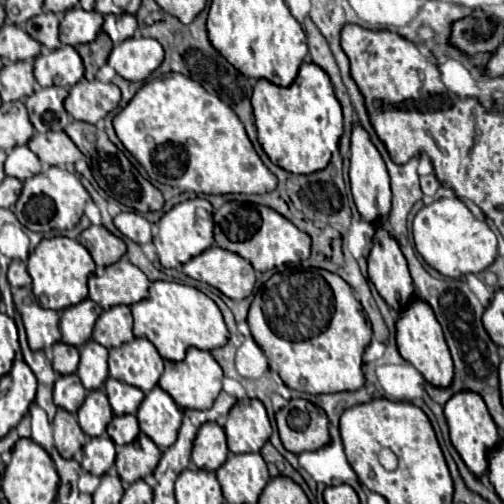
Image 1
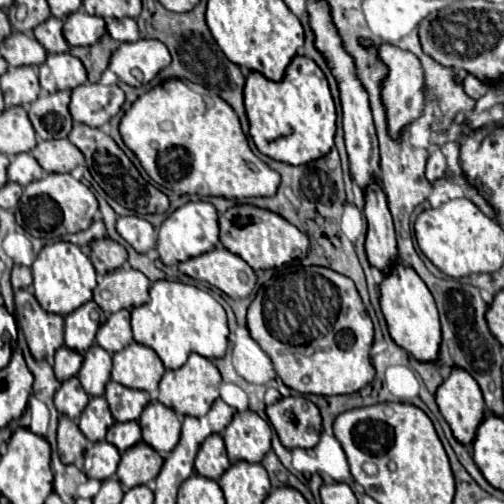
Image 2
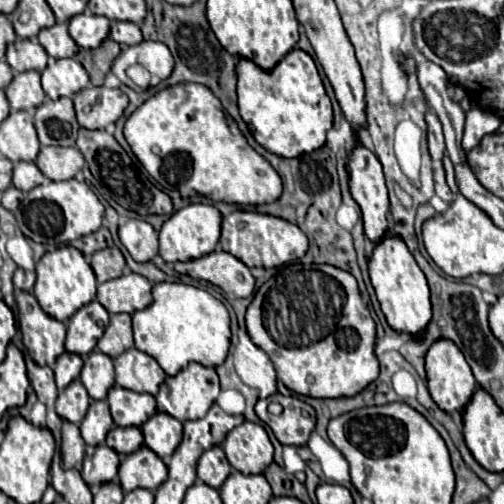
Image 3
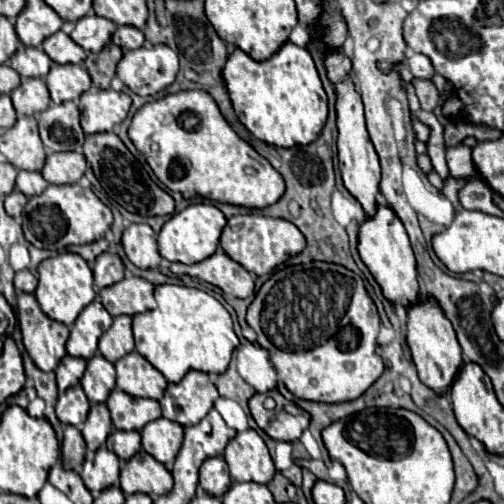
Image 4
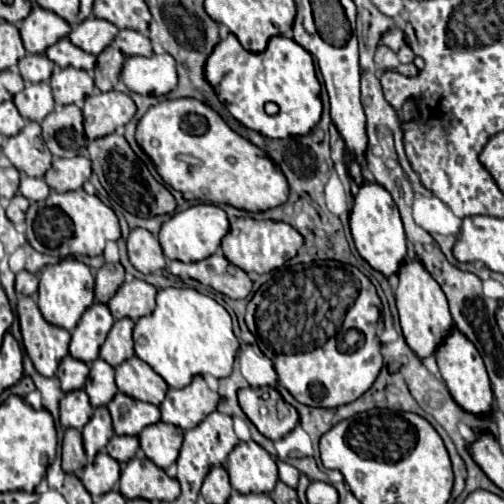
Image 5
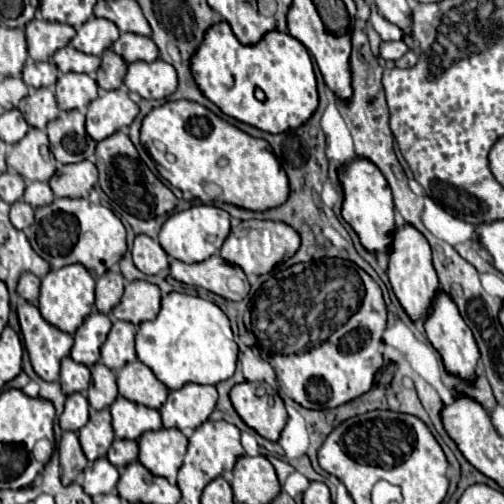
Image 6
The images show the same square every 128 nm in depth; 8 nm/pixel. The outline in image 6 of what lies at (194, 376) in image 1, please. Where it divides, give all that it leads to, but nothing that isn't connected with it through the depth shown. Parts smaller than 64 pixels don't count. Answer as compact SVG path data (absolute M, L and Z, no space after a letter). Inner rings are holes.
M184 384L180 390L168 392L168 400L160 408L164 428L198 428L208 420L218 400L214 386Z

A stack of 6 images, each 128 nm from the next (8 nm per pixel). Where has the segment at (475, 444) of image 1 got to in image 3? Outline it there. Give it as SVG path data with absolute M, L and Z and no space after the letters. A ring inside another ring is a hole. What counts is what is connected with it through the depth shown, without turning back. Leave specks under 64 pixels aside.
M440 340L428 350L426 374L428 374L428 390L432 394L432 400L448 414L464 412L464 408L470 404L470 400L478 388L468 362L464 360L462 352L450 340Z

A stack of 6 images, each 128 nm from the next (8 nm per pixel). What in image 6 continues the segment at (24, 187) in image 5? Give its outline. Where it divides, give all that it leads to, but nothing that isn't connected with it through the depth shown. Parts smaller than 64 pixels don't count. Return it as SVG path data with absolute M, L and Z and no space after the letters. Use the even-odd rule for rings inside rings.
M28 180L22 200L28 202L32 208L38 208L38 206L50 204L54 200L54 194L52 194L48 182L32 182L32 180Z

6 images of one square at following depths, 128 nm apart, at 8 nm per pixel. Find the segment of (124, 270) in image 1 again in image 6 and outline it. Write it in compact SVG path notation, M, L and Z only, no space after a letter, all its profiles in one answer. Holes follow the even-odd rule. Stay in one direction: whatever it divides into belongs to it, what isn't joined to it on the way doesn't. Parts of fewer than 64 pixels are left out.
M134 280L124 286L124 294L112 314L118 320L140 324L154 320L160 310L160 288L146 280Z

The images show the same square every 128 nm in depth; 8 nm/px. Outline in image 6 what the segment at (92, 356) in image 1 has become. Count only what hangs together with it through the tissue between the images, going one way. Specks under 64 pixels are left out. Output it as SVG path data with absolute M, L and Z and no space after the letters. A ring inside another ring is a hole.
M96 362L90 370L92 370L92 382L88 388L88 402L94 410L104 410L118 396L116 374L110 368L106 368L102 362Z

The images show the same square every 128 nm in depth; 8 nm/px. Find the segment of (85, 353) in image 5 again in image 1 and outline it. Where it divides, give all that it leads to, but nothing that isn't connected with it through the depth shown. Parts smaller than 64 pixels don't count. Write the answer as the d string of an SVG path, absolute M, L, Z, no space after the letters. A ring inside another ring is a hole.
M90 298L68 306L60 316L60 332L62 340L72 346L82 346L90 340L96 318L102 314L102 308Z

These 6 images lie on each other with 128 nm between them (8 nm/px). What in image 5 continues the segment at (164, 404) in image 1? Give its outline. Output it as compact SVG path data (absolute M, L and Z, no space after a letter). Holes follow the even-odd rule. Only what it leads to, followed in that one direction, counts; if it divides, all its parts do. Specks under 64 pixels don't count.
M156 422L150 424L140 432L140 446L144 454L160 468L168 468L172 462L176 462L180 446L182 446L184 430L176 428L172 424Z

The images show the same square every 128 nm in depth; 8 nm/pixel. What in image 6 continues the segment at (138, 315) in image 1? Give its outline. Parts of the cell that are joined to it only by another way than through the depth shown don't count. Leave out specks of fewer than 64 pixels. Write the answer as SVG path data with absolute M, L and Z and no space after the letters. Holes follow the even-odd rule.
M170 292L162 296L162 306L158 316L150 322L140 324L136 334L136 356L140 362L152 368L152 372L156 372L156 378L160 382L164 382L170 390L176 390L188 382L218 384L222 380L232 378L236 368L236 358L238 358L238 346L234 342L228 316L214 302L204 300L200 296Z

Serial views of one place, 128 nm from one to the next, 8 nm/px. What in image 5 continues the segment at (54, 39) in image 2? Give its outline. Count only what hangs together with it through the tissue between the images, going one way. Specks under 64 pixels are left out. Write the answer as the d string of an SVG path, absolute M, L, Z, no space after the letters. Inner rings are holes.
M60 38L56 44L52 44L46 50L46 56L56 62L60 68L66 66L74 66L74 68L84 68L88 74L94 70L96 64L96 56L80 50L78 46L74 46L68 38Z

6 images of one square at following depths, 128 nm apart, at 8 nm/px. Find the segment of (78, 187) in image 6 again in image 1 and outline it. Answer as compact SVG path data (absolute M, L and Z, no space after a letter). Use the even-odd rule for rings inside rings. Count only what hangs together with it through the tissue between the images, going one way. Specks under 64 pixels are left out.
M34 132L28 148L50 166L72 166L82 158L82 152L76 148L76 144L72 144L72 140L68 140L66 132Z

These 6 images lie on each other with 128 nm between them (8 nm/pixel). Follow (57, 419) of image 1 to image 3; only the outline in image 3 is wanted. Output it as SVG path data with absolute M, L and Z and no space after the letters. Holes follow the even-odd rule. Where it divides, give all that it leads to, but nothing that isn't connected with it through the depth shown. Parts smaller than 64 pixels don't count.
M64 420L62 422L62 466L76 468L84 460L84 450L86 450L86 442L82 440L78 426Z

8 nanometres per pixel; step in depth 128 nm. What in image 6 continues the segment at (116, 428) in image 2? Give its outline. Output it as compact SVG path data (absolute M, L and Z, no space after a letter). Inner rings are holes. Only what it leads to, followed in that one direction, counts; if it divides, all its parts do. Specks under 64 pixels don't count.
M116 438L108 450L108 460L112 464L116 464L118 468L120 466L126 466L130 462L136 462L138 460L138 442L136 440L124 440L124 438Z

